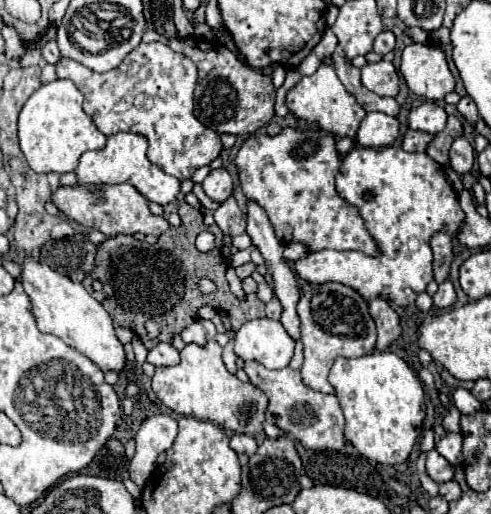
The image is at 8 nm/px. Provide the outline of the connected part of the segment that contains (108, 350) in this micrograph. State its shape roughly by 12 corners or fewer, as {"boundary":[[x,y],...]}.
{"boundary":[[25,255],[43,333],[103,371],[127,371],[109,313],[79,281]]}

